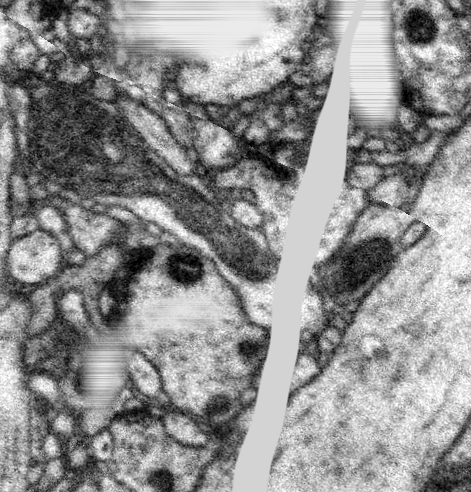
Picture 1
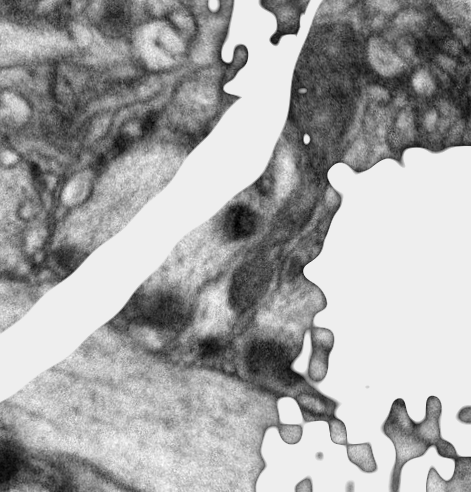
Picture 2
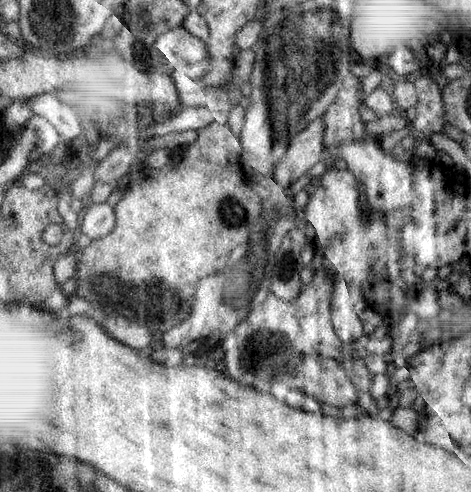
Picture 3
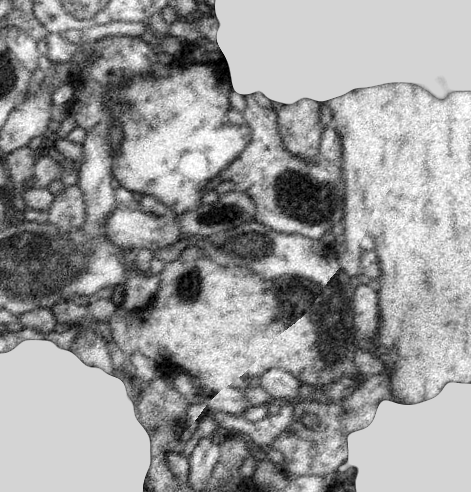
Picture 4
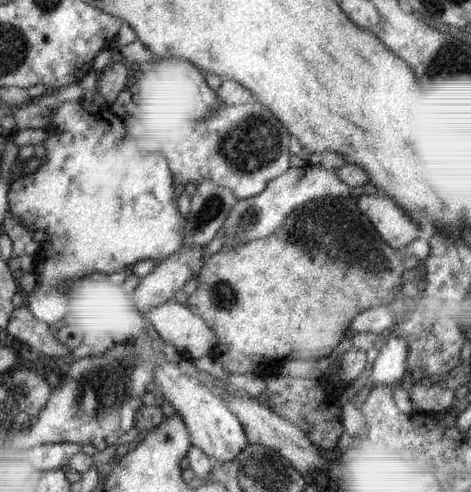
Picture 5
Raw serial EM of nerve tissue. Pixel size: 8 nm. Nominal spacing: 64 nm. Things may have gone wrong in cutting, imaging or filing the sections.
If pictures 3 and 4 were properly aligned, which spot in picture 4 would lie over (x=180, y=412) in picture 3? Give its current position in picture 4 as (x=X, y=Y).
(x=410, y=225)

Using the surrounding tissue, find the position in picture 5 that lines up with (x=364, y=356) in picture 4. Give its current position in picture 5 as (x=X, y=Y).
(x=405, y=246)

